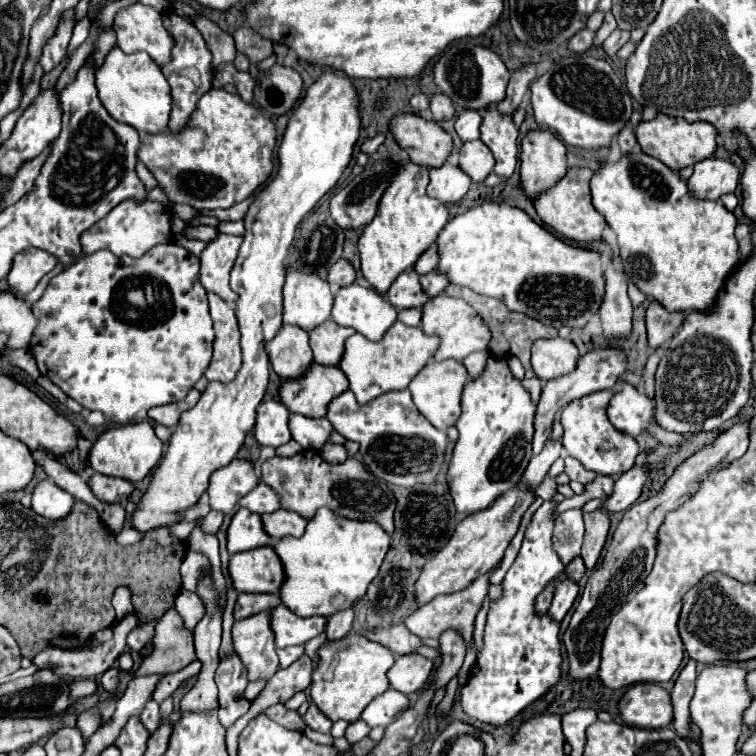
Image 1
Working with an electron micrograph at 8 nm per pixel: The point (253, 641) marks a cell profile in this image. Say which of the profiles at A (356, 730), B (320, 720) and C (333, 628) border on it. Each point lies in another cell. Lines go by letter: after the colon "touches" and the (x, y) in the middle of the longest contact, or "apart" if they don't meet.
A: apart
B: apart
C: apart

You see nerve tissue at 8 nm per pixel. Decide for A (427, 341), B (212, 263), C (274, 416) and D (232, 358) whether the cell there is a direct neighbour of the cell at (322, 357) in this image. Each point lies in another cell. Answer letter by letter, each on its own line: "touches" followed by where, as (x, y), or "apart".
A: touches (344, 349)
B: apart
C: apart
D: apart

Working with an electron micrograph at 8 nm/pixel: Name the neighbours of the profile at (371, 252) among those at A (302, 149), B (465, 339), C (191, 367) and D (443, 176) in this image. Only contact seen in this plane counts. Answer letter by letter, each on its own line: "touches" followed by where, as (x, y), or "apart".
A: apart
B: apart
C: apart
D: touches (430, 195)

